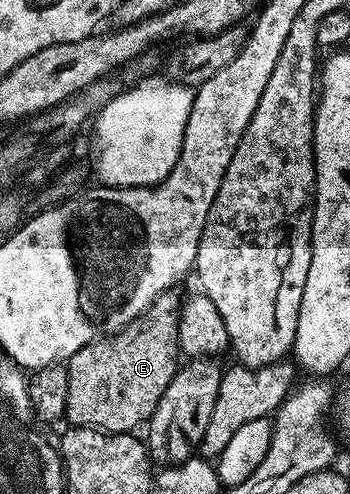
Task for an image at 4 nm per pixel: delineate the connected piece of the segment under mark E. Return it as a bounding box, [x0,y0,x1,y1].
[63,288,182,434]

